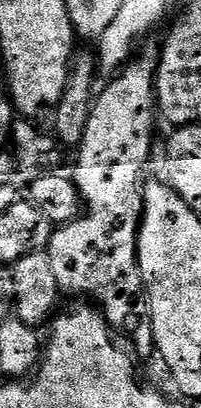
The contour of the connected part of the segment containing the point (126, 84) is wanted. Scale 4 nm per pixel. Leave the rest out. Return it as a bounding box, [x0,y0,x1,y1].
[46,44,160,354]

